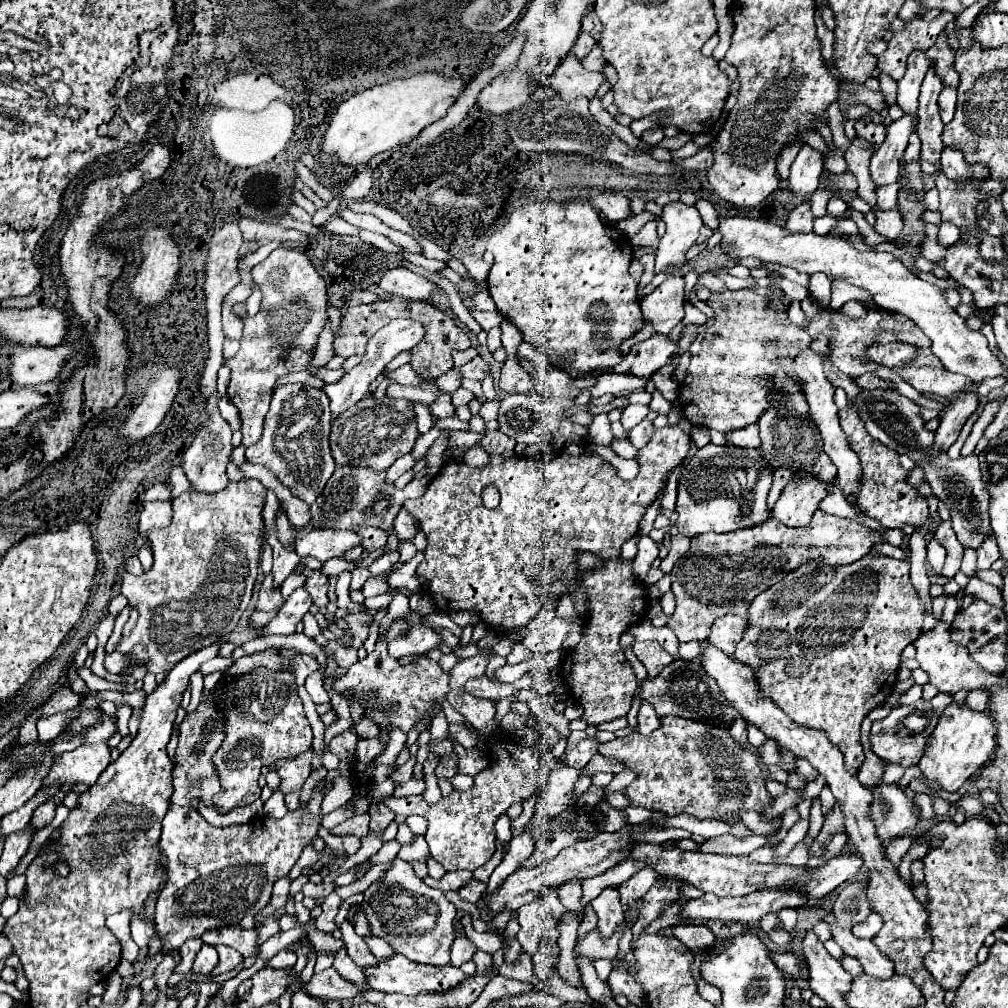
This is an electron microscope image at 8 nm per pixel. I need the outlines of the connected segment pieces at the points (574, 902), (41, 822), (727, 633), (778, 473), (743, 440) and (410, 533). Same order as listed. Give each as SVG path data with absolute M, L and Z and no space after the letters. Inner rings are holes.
M579 879L565 881L563 885L557 887L557 893L559 893L561 903L563 903L569 911L583 913L583 907L579 905L579 899L581 899L581 881L579 881Z
M53 797L47 799L45 803L41 803L41 805L33 811L29 825L33 825L35 829L41 829L41 827L45 827L45 825L51 825L51 821L55 819L55 809L57 809L55 799L53 799Z
M723 615L711 625L709 641L715 647L719 647L721 651L725 651L727 655L733 655L735 645L739 643L739 639L745 631L745 625L747 625L747 619L741 619L735 615Z
M777 467L777 469L773 469L773 473L771 473L771 477L773 477L773 487L771 487L769 499L767 499L769 509L773 509L773 505L777 503L777 499L779 499L779 495L781 495L783 487L789 483L791 475L793 475L793 471L787 469L787 467Z
M747 425L743 429L735 429L725 433L727 445L735 447L759 447L759 429L757 425Z
M401 507L401 509L397 511L397 517L395 517L395 521L393 521L393 529L397 531L397 537L399 537L399 539L413 539L415 533L419 531L415 519L409 515L409 511L407 511L405 507Z

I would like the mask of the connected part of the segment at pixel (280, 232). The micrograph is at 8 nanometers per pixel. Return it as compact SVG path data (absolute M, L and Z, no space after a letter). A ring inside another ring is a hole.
M239 217L237 225L239 225L239 229L241 229L244 238L244 243L239 250L240 257L245 257L249 253L254 253L261 245L265 245L267 241L273 241L273 239L279 239L280 242L285 242L289 240L305 241L307 238L305 233L298 230L267 225L267 223L249 219L249 217ZM249 239L255 239L255 245L251 248L249 248L248 245Z

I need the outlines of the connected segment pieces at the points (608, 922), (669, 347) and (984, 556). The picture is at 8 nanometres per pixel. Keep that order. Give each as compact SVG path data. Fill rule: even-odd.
M605 887L601 891L601 895L591 901L591 905L593 905L597 919L599 919L599 923L597 923L599 931L603 931L603 935L611 935L611 931L615 929L615 923L619 923L619 919L623 919L619 889Z
M653 335L647 341L637 343L637 355L629 369L629 373L637 377L651 377L667 359L675 353L677 343L669 339L669 335Z
M995 533L987 535L985 541L981 543L981 547L977 549L977 569L989 569L993 561L997 561L1001 555L999 555L999 545L997 545L997 539L995 539Z

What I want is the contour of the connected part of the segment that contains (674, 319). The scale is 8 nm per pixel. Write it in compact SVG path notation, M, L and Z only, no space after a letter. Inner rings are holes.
M669 275L655 291L643 297L643 319L655 327L655 333L669 333L685 317L685 277Z

